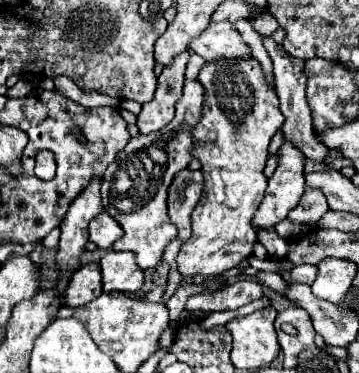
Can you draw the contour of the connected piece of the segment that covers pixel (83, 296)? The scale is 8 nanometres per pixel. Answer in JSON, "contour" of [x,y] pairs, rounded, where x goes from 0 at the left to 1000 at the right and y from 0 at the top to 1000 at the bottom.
{"contour":[[[245,708],[223,724],[212,724],[184,767],[178,783],[178,815],[195,826],[240,820],[262,799],[284,788],[284,761],[279,761],[279,713],[273,708]]]}

